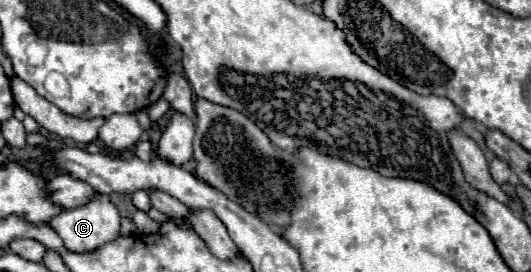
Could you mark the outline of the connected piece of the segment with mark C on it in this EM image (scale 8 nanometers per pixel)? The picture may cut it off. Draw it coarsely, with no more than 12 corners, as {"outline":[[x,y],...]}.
{"outline":[[106,194],[62,210],[48,224],[72,252],[120,234]]}

